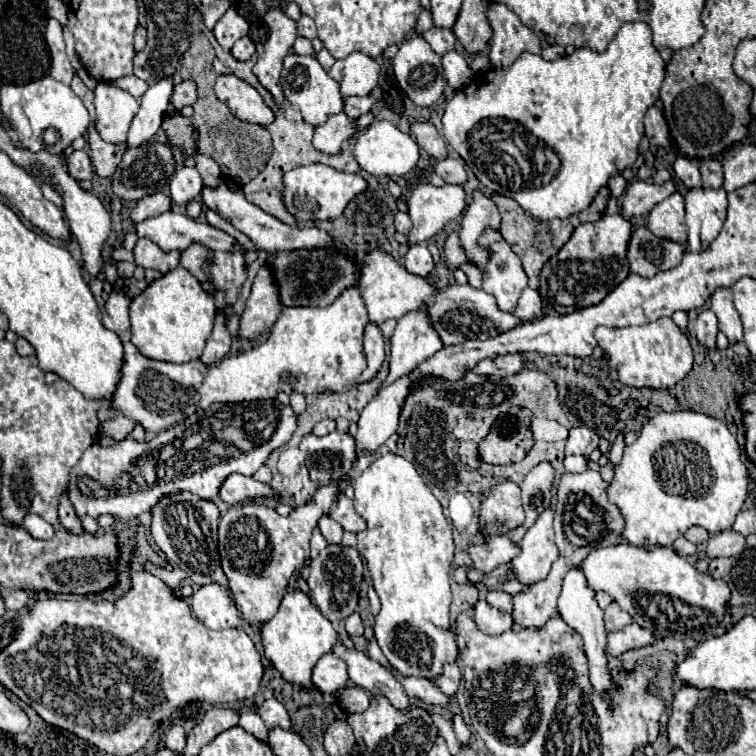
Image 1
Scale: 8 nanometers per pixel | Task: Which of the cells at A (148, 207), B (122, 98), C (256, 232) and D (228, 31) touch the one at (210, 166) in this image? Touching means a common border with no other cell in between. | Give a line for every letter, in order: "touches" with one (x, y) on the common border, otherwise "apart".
A: apart
B: apart
C: touches (214, 186)
D: apart

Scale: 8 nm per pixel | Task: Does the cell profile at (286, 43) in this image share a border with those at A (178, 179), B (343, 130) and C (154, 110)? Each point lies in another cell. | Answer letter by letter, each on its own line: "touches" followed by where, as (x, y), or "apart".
A: apart
B: apart
C: apart

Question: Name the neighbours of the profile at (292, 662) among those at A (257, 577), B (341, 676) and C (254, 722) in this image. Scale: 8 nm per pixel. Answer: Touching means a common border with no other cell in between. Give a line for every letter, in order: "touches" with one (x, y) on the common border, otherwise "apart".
A: touches (278, 608)
B: touches (315, 665)
C: apart

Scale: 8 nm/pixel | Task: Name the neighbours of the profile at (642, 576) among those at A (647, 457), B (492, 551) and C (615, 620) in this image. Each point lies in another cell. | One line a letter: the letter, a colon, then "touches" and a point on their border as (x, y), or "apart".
A: touches (646, 547)
B: apart
C: touches (623, 610)

